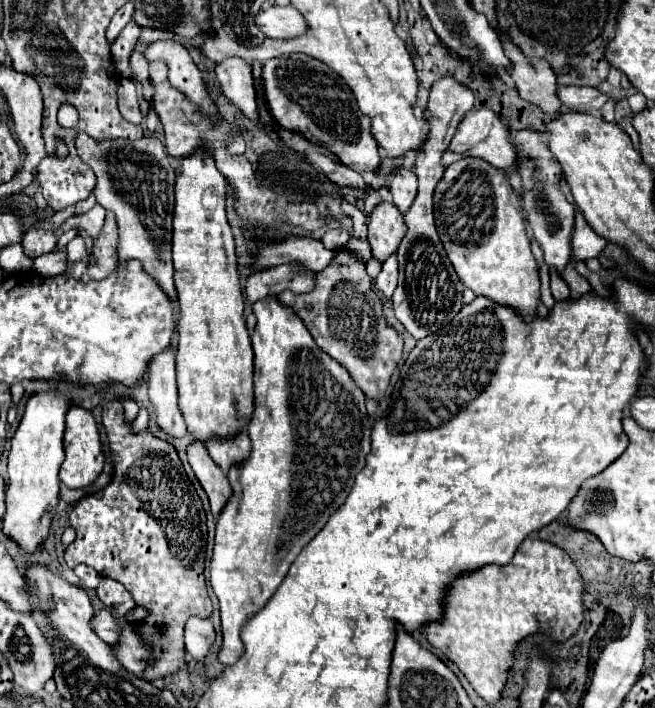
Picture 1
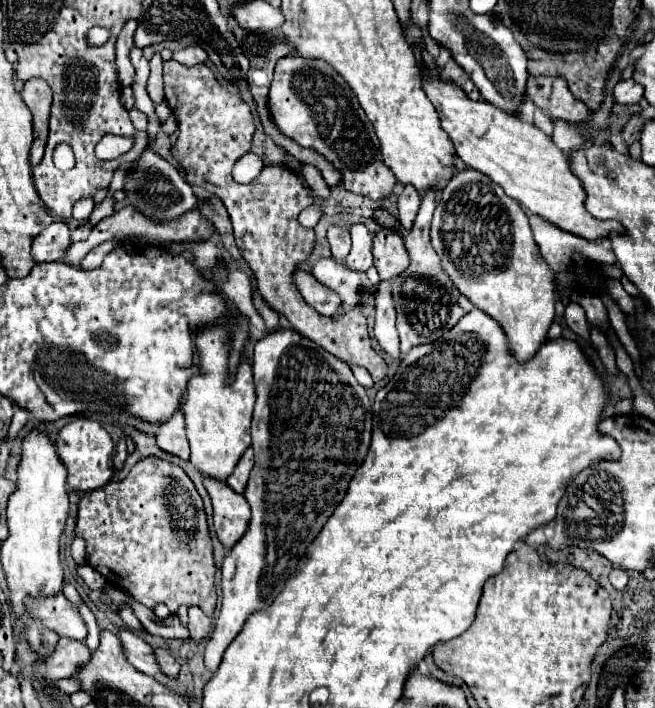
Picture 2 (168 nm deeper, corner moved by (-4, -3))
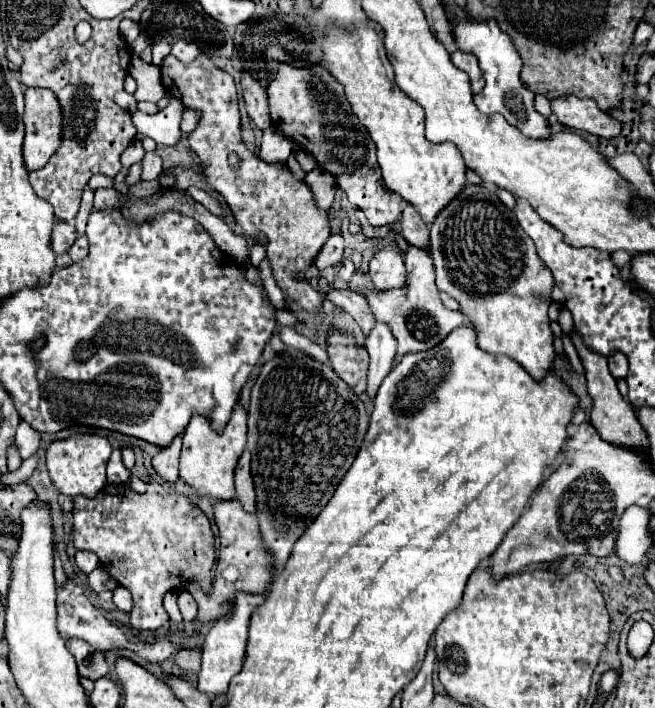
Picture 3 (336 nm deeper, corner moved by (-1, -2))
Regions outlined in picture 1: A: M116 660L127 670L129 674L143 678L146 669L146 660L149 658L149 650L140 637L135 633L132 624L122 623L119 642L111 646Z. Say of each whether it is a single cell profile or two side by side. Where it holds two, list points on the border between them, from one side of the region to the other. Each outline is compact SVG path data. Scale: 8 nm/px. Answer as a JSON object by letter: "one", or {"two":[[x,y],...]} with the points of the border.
{"A":"one"}

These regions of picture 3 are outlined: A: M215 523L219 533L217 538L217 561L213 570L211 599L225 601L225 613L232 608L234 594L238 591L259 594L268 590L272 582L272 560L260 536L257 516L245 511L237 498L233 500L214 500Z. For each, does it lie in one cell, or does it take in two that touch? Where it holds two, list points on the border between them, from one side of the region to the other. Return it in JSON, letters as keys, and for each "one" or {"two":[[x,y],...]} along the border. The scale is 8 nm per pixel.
{"A":"one"}

